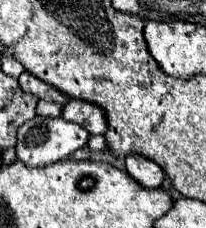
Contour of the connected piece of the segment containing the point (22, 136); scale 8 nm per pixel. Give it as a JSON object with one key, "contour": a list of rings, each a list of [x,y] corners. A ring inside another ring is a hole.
{"contour":[[[35,116],[33,120],[25,122],[17,134],[17,158],[25,162],[27,166],[49,166],[59,160],[69,158],[75,150],[85,146],[89,142],[89,132],[83,126],[77,126],[73,122],[65,122],[63,118],[41,118]]]}

